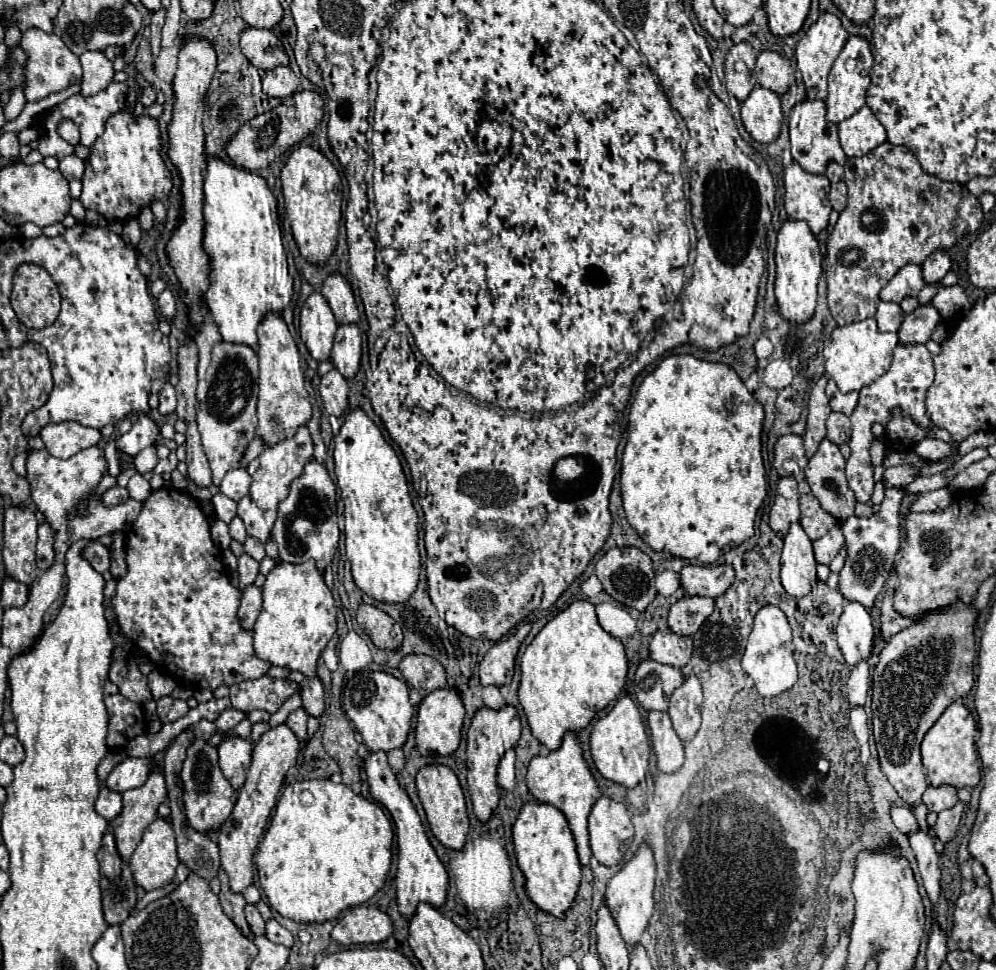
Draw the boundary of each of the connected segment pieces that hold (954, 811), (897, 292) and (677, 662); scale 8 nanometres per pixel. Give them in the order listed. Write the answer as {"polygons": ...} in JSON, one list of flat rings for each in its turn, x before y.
{"polygons":[[[958,801,952,809,946,809,944,813,938,815,938,821,936,821,936,837,942,843,948,843,950,839,954,839,954,835,958,831,958,825,960,825,960,819,962,819,962,813,964,813,964,803]],[[906,265,902,267,892,281,880,291,880,299,882,301,894,301,900,303,904,297,908,295,918,295,924,289,924,281,922,281,922,273,918,265]],[[656,631,650,641,650,657,658,663,682,667,690,661,692,639,674,631]]]}

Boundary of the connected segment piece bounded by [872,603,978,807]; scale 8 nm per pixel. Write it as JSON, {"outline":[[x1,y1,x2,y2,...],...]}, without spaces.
{"outline":[[956,603,944,613,928,613,924,621,916,621,914,627,896,633,882,649,880,663,874,669,872,677,872,723,874,723,874,741,880,759,880,769,888,777,890,785,904,799,908,807,922,803,922,793,928,789,928,779,924,773,920,743,934,721,944,713,944,709,960,697,966,697,974,685,974,621,978,611,972,605]]}

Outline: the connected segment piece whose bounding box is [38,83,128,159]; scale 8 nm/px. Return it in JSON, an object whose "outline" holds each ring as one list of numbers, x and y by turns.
{"outline":[[110,83,108,89,92,95,92,97,84,97,84,95,72,95,70,99,66,99,64,103,58,103,54,107,50,107,48,111,44,111,44,115,40,117,40,129,44,131,44,137,46,139,46,147,40,147,38,151,44,155,44,157,56,157,56,159,64,159,66,155,72,155,74,153,74,145,70,145,68,141,64,141,58,133,56,133,56,127,62,119,72,119,76,121,80,133,82,133,82,139,80,143,84,147,90,147,92,141,96,141,96,137,100,137,100,133,104,133,104,123,106,119,116,113,124,101,126,101,126,93,128,93,128,83]]}

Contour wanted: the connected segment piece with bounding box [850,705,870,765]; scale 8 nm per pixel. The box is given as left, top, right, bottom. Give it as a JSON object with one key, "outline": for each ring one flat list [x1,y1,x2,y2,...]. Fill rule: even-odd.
{"outline":[[852,705,850,707,850,727,860,743,860,759,866,765,870,751,868,751,868,727,866,727,866,711,862,705]]}

